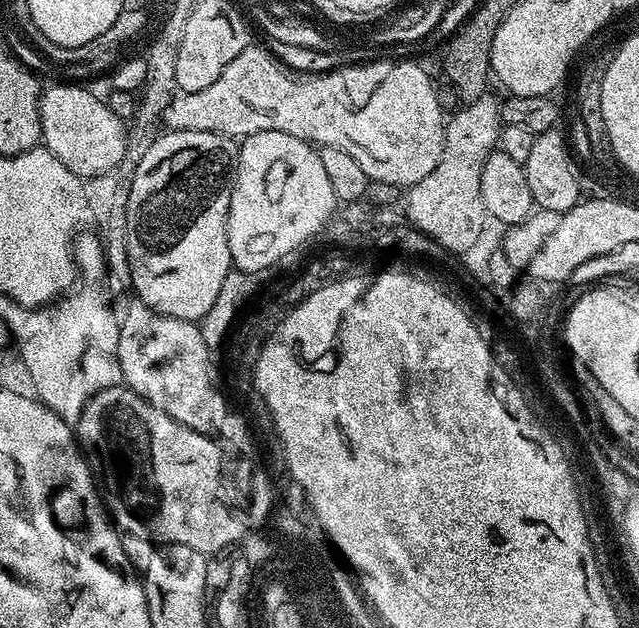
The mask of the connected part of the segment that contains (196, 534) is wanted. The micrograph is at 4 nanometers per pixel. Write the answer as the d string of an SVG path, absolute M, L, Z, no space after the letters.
M124 384L99 391L85 404L75 426L75 436L89 470L103 490L103 504L121 533L139 535L139 539L147 539L157 547L182 545L206 555L220 554L225 551L221 549L242 540L237 521L229 521L225 507L217 505L217 497L213 497L223 462L217 458L218 442L212 436L177 422Z

